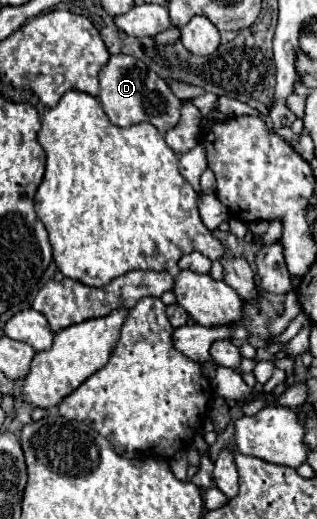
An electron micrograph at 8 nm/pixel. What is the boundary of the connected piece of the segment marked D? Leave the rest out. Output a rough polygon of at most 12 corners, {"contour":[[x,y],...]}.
{"contour":[[112,55],[100,103],[118,127],[142,121],[162,135],[182,101],[140,59]]}

